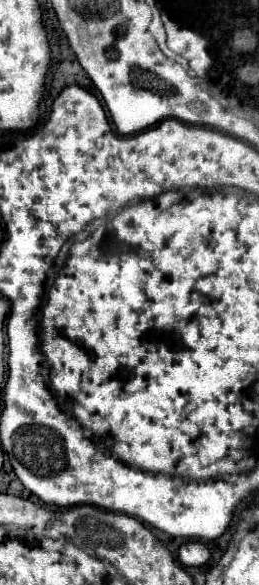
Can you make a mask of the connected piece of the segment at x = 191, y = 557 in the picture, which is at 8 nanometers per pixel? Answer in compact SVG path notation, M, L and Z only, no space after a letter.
M187 541L177 551L177 559L185 567L201 567L209 561L209 557L211 557L209 549L199 541Z

